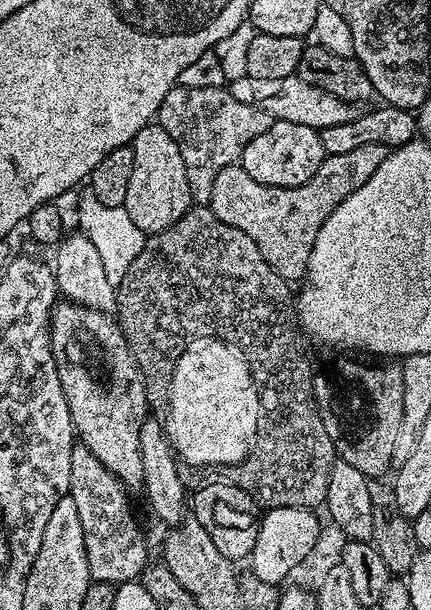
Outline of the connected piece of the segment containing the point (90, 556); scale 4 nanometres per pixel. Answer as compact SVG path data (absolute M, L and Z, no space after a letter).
M83 444L73 445L68 494L78 508L78 520L82 520L82 536L86 544L88 576L91 581L117 584L131 582L139 579L149 565L148 546L132 515L127 493L129 491L124 483L93 456L87 447Z

